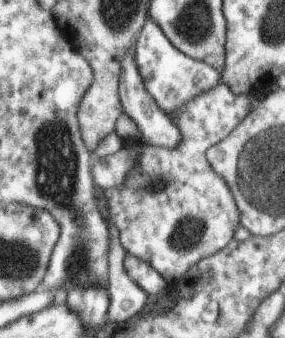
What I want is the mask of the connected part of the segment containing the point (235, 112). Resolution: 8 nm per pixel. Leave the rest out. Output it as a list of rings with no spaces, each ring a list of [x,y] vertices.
[[[225,82],[218,83],[214,89],[194,97],[182,105],[170,121],[178,127],[182,133],[182,141],[178,147],[154,147],[150,143],[145,143],[142,133],[138,131],[134,137],[123,141],[122,145],[126,149],[134,149],[138,153],[138,163],[132,167],[128,173],[126,181],[122,187],[110,187],[104,189],[102,195],[108,203],[108,221],[116,227],[120,245],[124,247],[126,253],[134,257],[142,258],[142,261],[150,262],[158,273],[168,282],[169,287],[189,276],[189,270],[195,264],[208,259],[221,252],[229,245],[236,233],[236,229],[241,225],[241,212],[237,208],[236,199],[232,190],[227,185],[224,178],[220,177],[206,159],[206,152],[213,145],[225,139],[234,128],[249,115],[250,107],[255,107],[258,99],[264,98],[268,90],[235,94]]]

